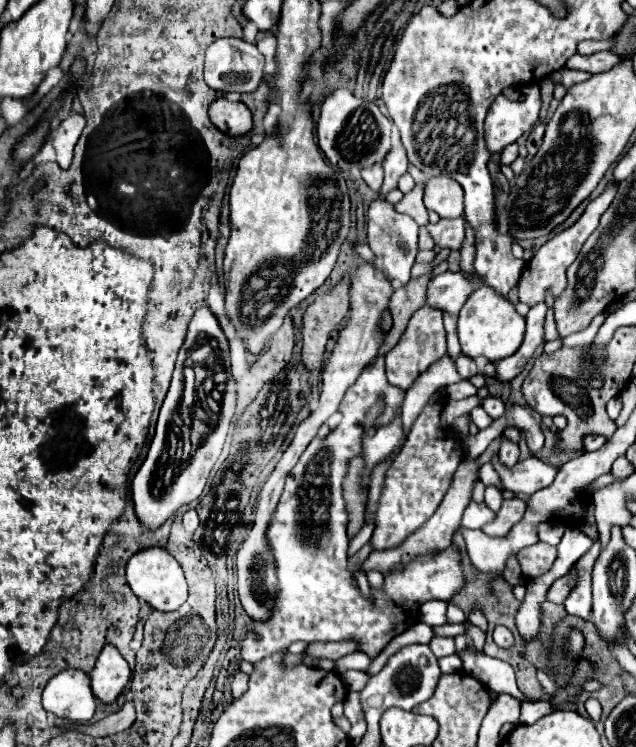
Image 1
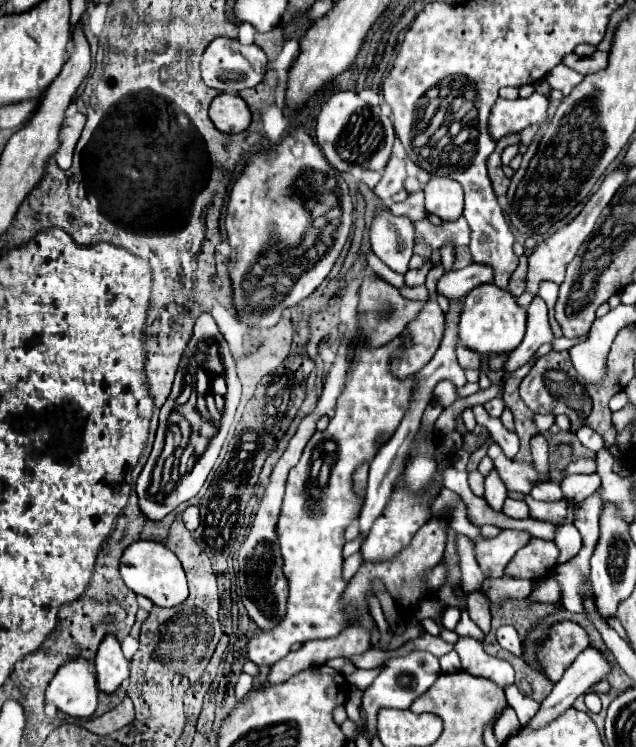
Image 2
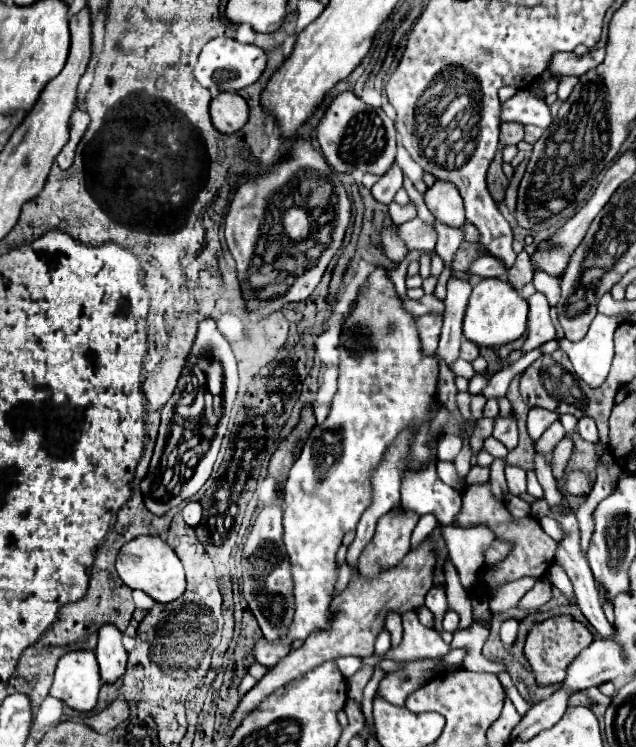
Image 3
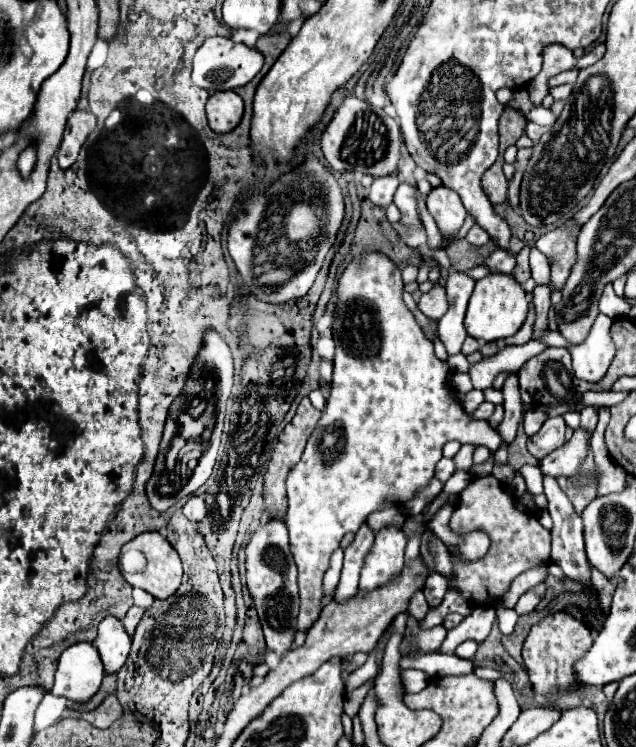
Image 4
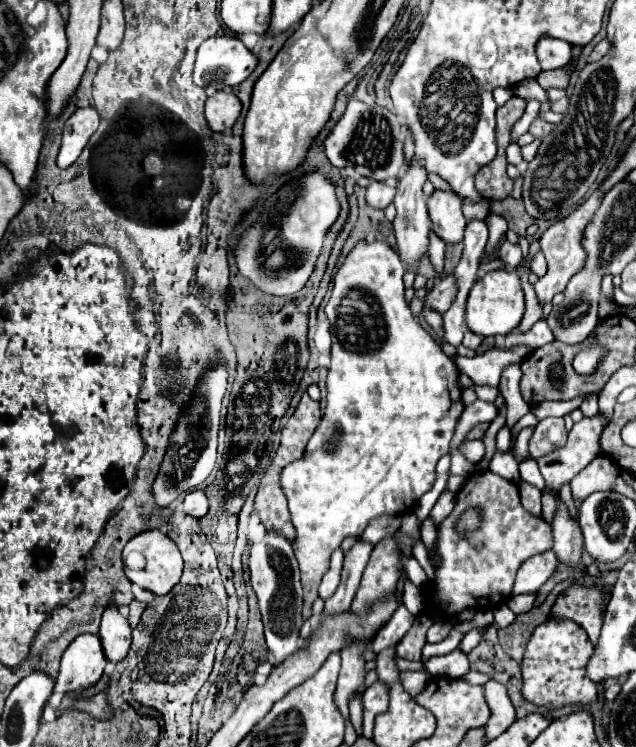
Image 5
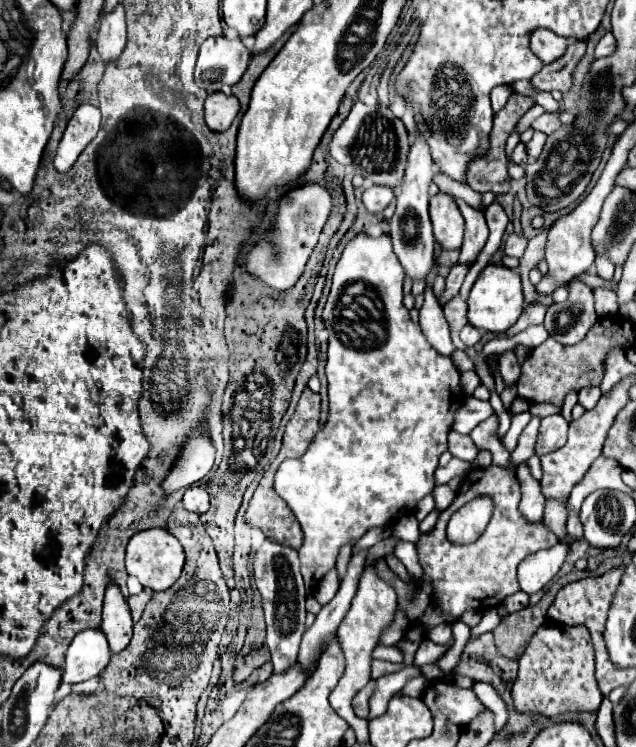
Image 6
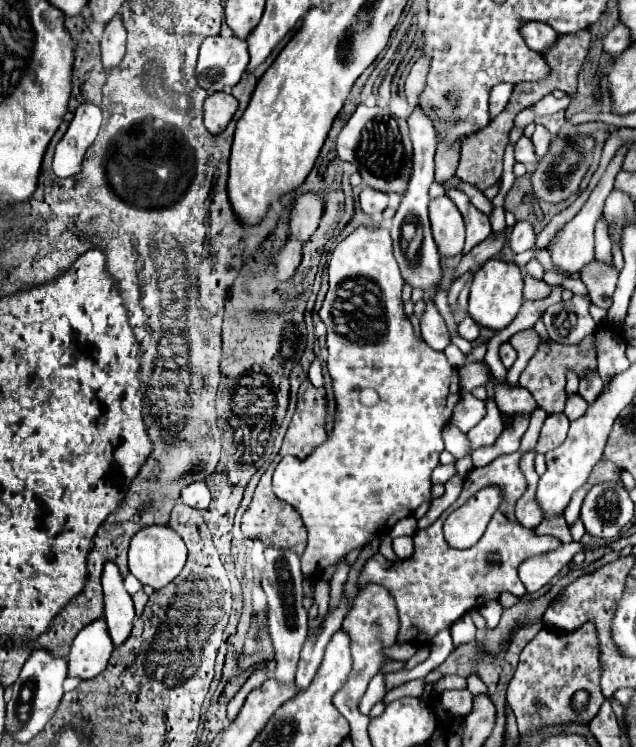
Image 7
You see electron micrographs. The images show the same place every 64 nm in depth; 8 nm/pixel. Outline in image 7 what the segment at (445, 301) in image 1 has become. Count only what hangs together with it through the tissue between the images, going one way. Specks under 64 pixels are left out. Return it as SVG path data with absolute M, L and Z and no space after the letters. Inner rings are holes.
M518 222L508 236L508 246L514 254L520 254L524 250L530 250L534 246L534 240L536 240L536 234L532 226L528 222Z

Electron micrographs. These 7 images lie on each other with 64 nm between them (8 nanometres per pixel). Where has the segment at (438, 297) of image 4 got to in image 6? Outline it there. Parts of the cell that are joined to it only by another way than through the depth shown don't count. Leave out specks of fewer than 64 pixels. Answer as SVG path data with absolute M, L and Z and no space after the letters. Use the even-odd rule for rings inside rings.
M456 264L456 266L450 268L450 274L446 276L446 288L444 288L442 296L438 298L438 302L440 302L442 308L444 308L454 296L458 296L458 290L460 290L460 286L462 286L462 282L464 282L464 276L466 276L466 272L464 272L464 268L460 268L460 264Z

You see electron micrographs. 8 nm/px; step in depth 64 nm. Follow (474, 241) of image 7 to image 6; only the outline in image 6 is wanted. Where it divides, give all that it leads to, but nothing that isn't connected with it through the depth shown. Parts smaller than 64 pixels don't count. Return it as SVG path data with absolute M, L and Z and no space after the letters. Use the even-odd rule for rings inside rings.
M460 200L460 212L466 220L466 232L464 232L464 244L460 252L460 264L466 264L468 268L476 262L480 250L484 248L488 240L488 226L482 212L468 206L464 200Z

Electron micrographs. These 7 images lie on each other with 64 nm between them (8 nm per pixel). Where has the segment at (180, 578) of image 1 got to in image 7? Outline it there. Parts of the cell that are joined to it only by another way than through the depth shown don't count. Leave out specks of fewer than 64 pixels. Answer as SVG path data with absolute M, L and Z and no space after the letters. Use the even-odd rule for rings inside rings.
M148 526L134 534L130 548L128 548L128 570L134 574L142 584L160 590L168 586L184 568L186 562L186 546L182 538L170 526Z

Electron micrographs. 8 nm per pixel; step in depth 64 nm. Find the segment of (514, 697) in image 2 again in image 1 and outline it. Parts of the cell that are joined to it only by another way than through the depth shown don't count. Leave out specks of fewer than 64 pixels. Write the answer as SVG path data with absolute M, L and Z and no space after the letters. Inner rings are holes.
M522 702L522 710L520 710L520 722L522 724L534 724L536 720L540 720L542 716L546 716L554 712L554 708L550 706L550 702L536 702L536 704L530 704L530 702Z

